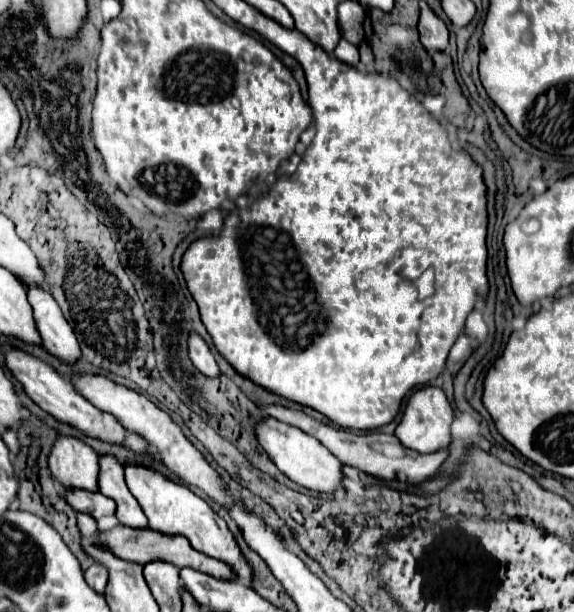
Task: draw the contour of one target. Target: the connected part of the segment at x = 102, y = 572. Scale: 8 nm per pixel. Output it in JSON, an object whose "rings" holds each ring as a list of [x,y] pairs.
{"rings":[[[93,563],[87,571],[85,571],[85,581],[91,589],[95,589],[97,593],[103,593],[105,591],[105,585],[107,585],[107,579],[109,579],[109,571],[105,565],[101,563]]]}

